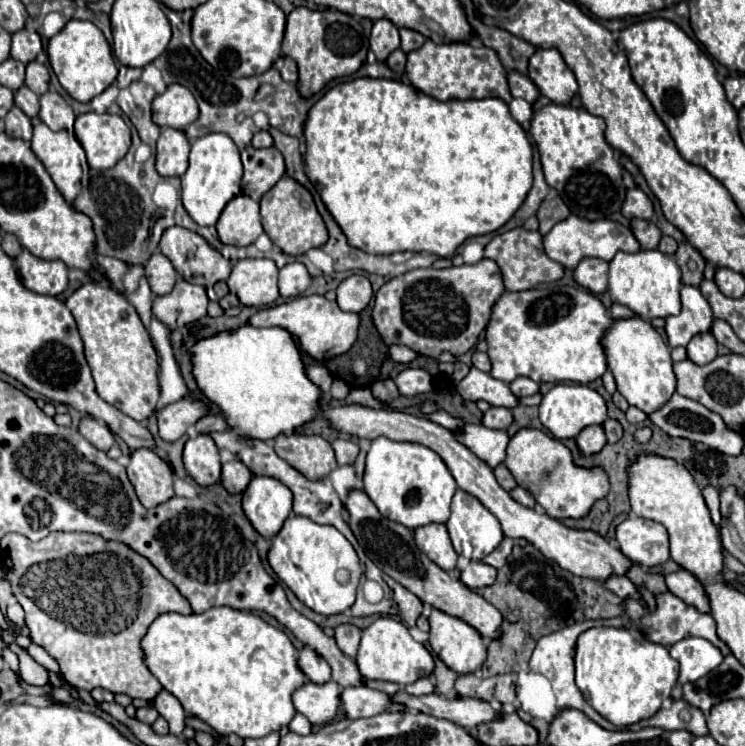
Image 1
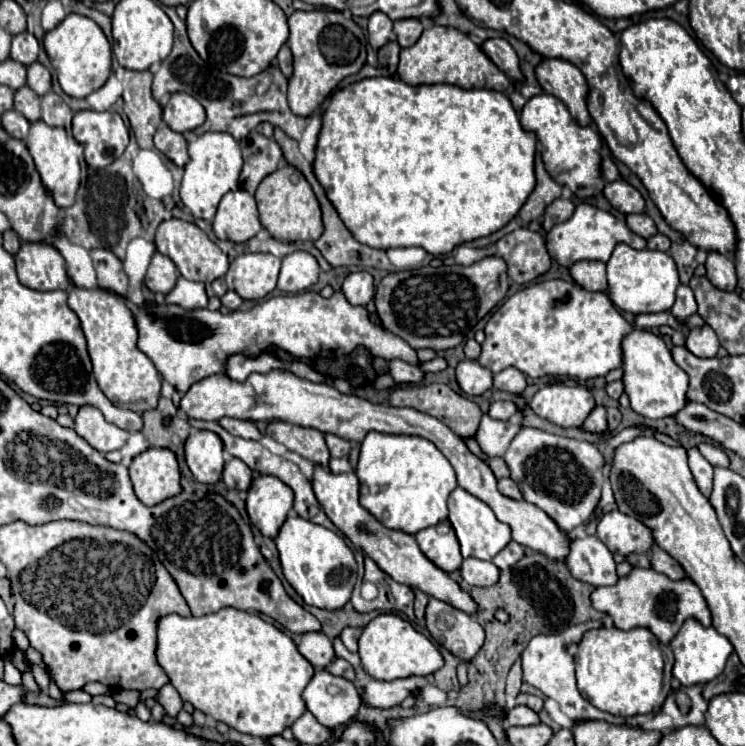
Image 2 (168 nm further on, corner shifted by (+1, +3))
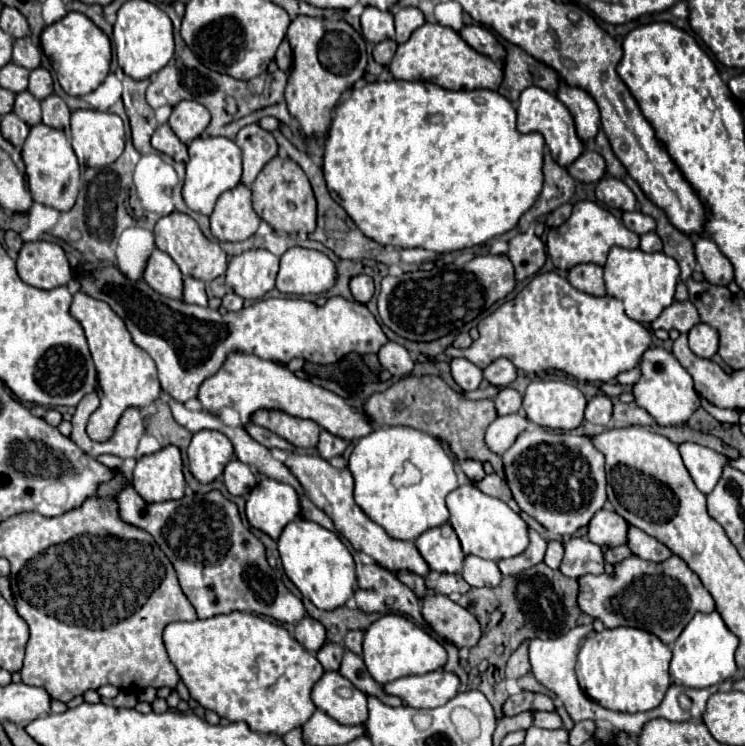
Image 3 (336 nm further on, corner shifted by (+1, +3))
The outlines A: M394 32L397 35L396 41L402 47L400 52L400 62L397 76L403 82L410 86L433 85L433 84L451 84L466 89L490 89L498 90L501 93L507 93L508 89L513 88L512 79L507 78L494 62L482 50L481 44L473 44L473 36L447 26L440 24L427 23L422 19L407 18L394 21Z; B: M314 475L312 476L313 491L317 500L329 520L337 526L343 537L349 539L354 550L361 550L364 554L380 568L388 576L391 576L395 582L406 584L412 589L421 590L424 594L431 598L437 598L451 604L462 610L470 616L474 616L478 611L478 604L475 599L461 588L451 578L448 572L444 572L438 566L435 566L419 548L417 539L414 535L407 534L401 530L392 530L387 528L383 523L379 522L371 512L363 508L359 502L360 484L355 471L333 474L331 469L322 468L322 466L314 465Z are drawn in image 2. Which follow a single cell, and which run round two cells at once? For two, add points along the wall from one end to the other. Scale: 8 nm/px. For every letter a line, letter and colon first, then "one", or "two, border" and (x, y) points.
A: two, border (427, 23), (419, 37), (411, 45), (402, 48)
B: one

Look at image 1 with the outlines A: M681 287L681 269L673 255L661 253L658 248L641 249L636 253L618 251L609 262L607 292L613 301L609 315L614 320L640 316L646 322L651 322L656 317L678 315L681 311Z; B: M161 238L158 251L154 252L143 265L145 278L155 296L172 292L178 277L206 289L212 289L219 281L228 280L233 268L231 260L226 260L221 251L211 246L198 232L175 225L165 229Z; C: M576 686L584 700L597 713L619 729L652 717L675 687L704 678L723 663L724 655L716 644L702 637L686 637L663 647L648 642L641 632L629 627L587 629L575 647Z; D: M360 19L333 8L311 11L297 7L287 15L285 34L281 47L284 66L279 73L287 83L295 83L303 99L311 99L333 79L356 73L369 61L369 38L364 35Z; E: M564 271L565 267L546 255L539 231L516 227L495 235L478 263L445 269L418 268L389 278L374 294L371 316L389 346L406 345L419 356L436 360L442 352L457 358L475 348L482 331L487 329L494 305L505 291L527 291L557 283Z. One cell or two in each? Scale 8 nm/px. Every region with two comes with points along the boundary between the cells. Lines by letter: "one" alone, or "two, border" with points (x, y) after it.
A: two, border (613, 304), (616, 302), (624, 304), (638, 315)
B: two, border (158, 251), (169, 260), (178, 276)
C: two, border (668, 648), (669, 654), (678, 664), (678, 684)
D: two, border (284, 57), (287, 55), (295, 62), (298, 75), (297, 83)
E: two, border (484, 258), (491, 258), (496, 263), (501, 273), (505, 290)

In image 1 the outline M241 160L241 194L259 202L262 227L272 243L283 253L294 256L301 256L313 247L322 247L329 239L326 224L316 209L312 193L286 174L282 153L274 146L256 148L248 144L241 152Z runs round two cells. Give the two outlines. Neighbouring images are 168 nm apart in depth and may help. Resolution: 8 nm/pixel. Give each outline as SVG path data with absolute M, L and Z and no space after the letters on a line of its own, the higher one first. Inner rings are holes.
M248 144L241 152L241 160L241 194L256 202L286 174L284 156L274 146L256 148Z
M284 174L259 202L262 227L265 234L283 253L301 256L313 247L319 248L329 239L324 220L316 209L312 193L288 174Z

